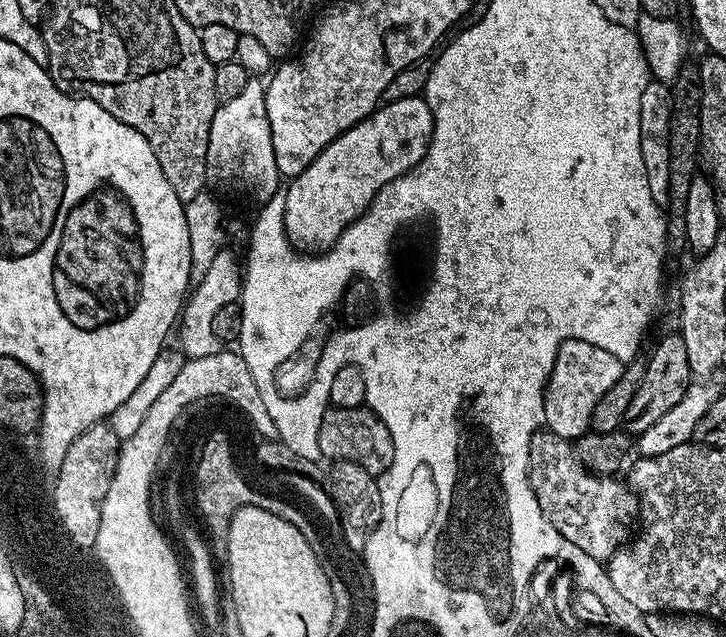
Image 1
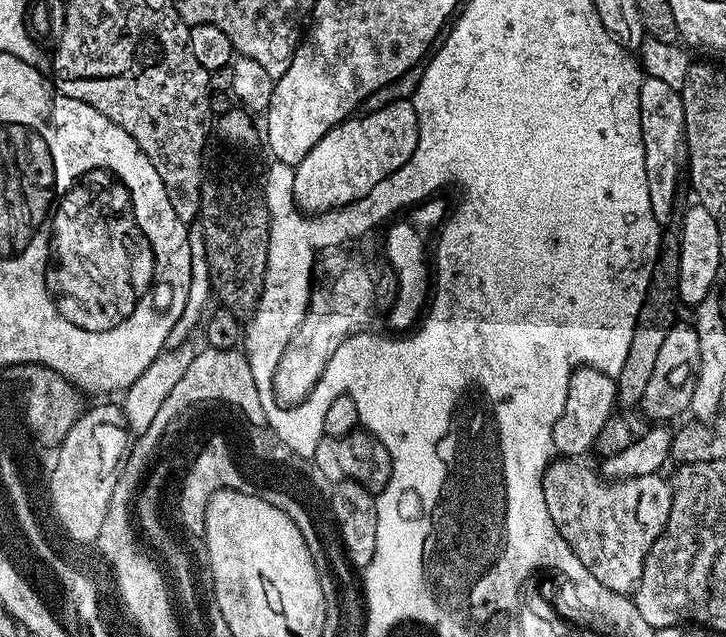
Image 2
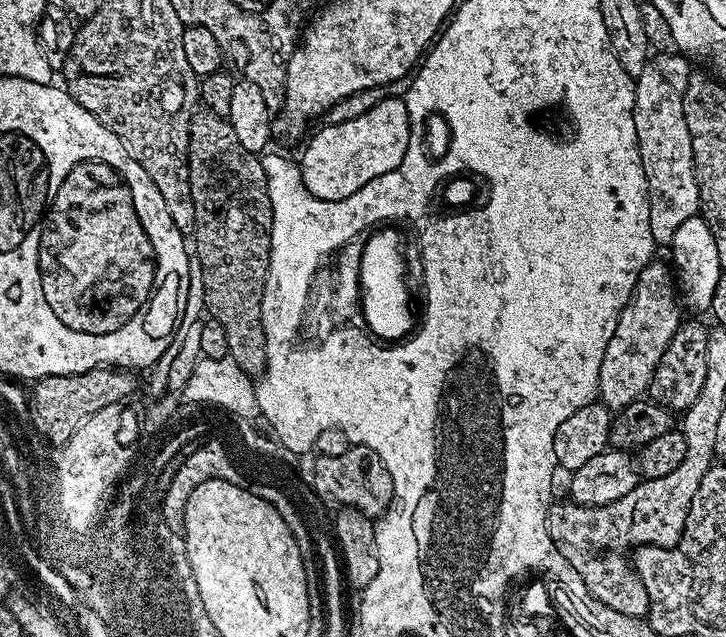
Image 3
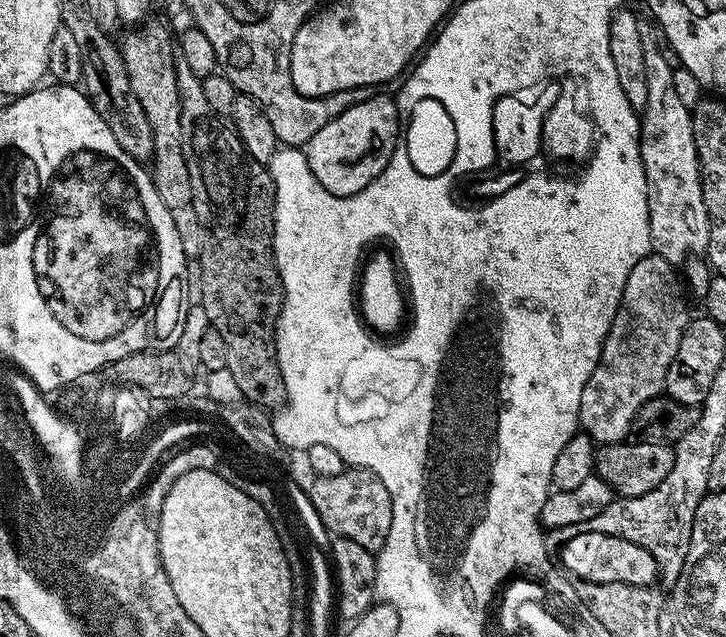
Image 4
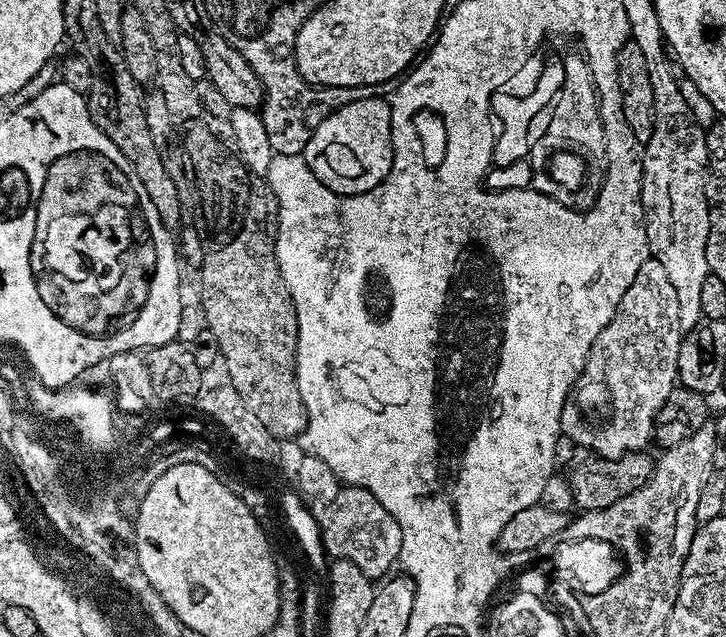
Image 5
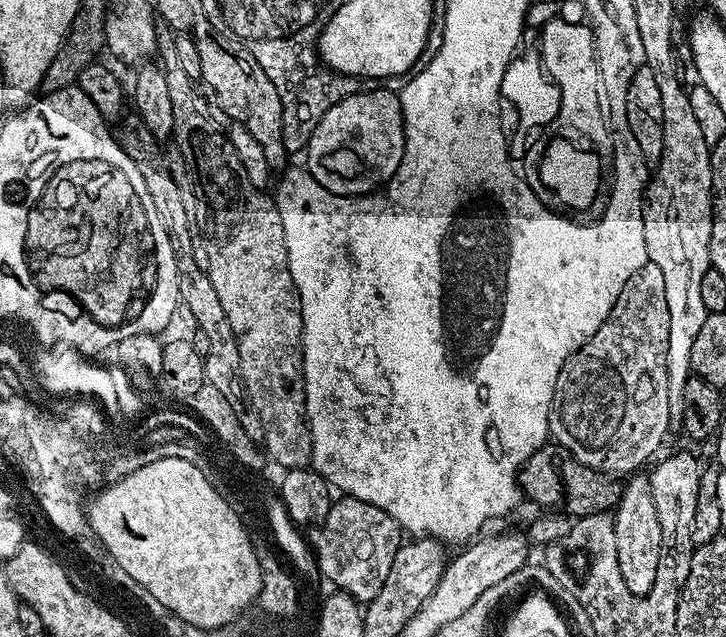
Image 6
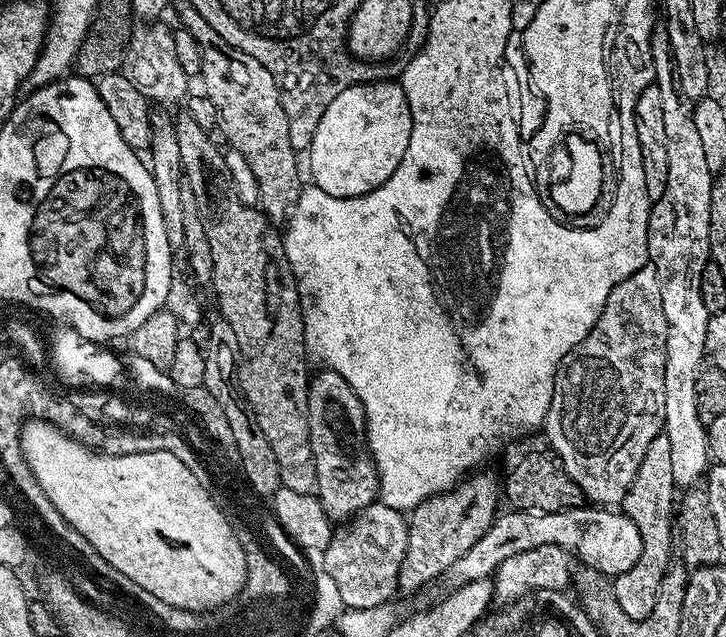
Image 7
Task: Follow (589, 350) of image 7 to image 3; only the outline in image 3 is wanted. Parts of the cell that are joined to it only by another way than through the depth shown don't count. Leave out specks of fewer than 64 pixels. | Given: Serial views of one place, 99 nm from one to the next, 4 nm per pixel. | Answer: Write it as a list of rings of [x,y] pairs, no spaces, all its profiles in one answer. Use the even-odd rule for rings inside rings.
[[[654,258],[641,270],[636,289],[633,290],[628,305],[622,310],[618,326],[606,346],[606,354],[600,367],[598,400],[609,410],[630,406],[630,402],[641,399],[647,393],[654,378],[654,370],[662,354],[666,354],[670,338],[674,338],[682,323],[682,308],[677,300],[677,289],[673,287],[674,272],[665,264],[660,258]]]

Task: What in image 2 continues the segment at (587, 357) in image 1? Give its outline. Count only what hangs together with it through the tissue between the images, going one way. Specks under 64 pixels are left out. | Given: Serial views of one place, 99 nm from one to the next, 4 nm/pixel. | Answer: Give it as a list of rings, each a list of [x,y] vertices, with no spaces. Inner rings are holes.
[[[577,367],[568,387],[566,406],[562,406],[558,422],[554,422],[553,449],[564,458],[584,458],[587,452],[591,453],[595,449],[598,434],[613,416],[616,407],[615,379],[609,373],[601,372],[599,368]]]

